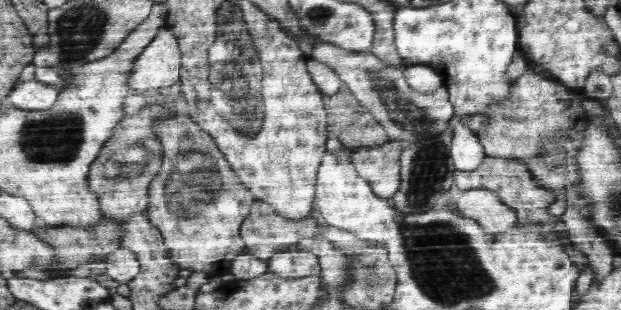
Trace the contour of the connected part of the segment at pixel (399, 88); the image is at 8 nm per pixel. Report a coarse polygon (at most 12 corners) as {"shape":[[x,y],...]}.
{"shape":[[318,43],[310,59],[330,66],[403,144],[448,129],[446,86],[414,91],[404,71],[370,52]]}

